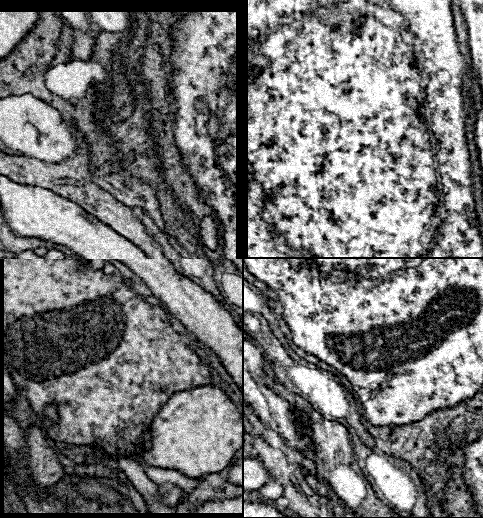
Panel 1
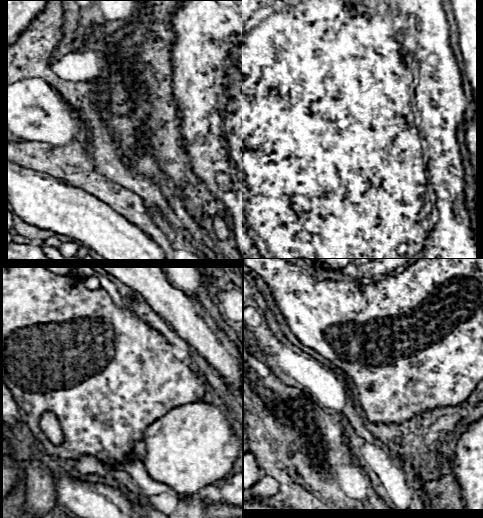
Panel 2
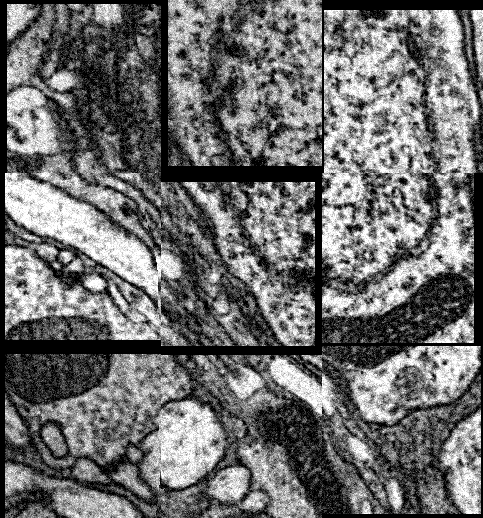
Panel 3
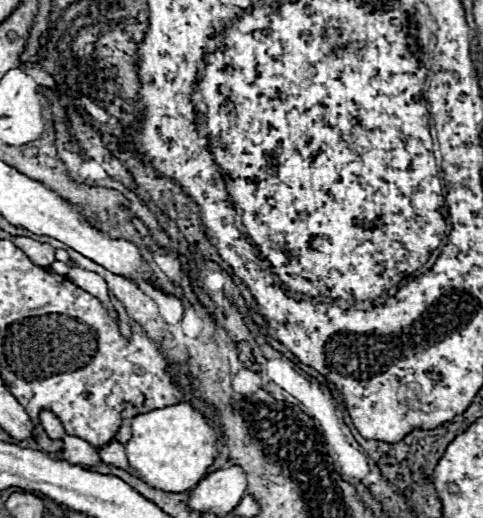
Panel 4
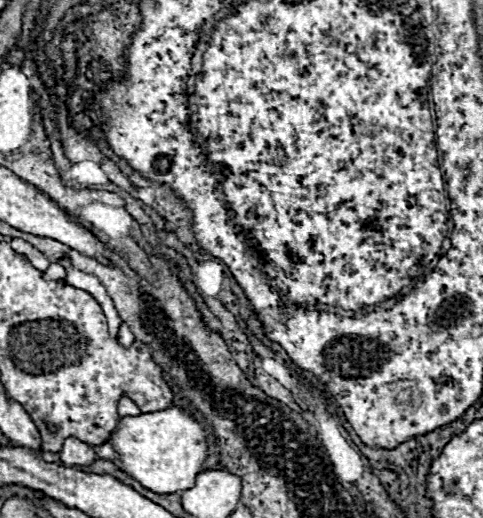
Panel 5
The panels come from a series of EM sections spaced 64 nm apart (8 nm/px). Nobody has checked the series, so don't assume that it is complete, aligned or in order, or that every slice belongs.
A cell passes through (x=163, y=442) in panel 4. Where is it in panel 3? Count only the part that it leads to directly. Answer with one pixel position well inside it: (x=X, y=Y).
(x=179, y=445)

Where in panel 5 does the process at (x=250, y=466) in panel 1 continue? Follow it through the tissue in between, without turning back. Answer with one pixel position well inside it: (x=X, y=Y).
(x=217, y=494)

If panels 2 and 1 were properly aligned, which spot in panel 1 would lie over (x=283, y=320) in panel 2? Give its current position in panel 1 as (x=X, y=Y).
(x=283, y=328)

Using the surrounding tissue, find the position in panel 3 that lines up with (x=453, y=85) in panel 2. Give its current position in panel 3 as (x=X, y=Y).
(x=461, y=86)

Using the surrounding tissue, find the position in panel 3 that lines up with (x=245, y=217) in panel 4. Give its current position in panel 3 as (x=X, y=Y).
(x=238, y=216)

